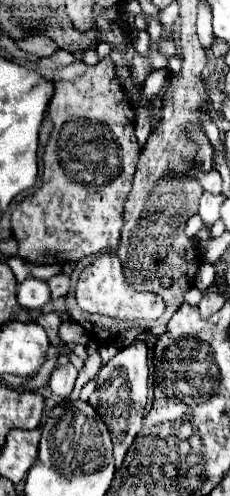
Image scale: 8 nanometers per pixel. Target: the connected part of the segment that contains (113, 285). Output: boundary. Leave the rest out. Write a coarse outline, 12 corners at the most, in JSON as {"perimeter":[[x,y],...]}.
{"perimeter":[[102,254],[82,270],[84,312],[158,320],[164,302],[126,282],[120,258]]}

